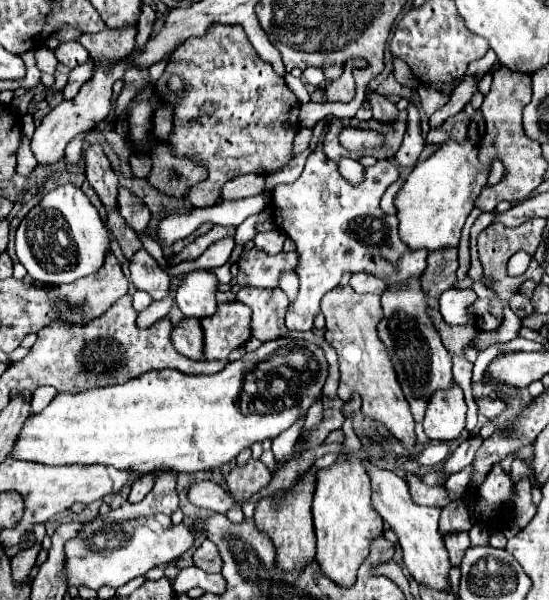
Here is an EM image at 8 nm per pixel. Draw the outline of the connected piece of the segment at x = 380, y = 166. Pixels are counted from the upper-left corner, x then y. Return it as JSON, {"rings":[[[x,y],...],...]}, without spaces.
{"rings":[[[312,151],[302,175],[294,183],[278,185],[272,191],[276,227],[292,237],[300,253],[300,293],[286,315],[288,333],[314,329],[314,317],[320,313],[322,295],[334,289],[344,273],[364,271],[386,283],[406,281],[408,277],[420,279],[424,273],[428,251],[408,249],[398,235],[398,217],[390,217],[380,209],[384,191],[398,179],[396,166],[399,168],[394,156],[382,159],[364,169],[362,183],[352,185],[340,175],[336,161],[328,159],[322,151]]]}

